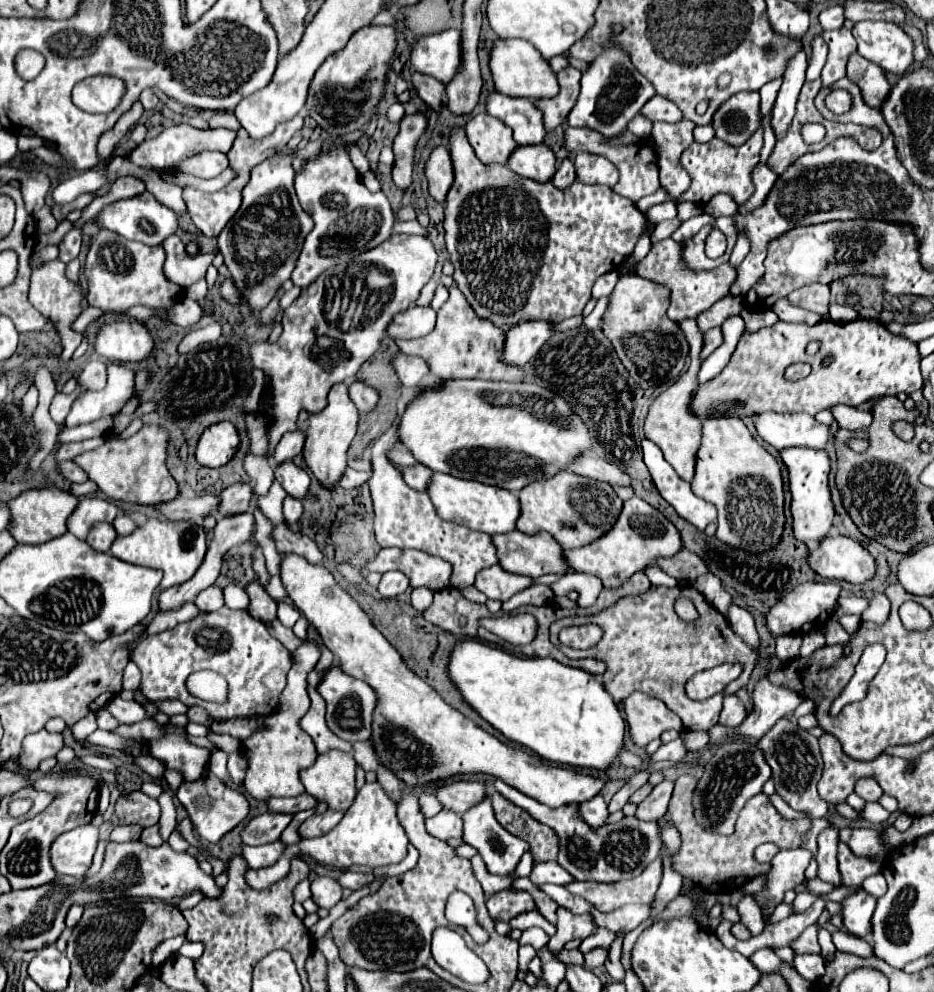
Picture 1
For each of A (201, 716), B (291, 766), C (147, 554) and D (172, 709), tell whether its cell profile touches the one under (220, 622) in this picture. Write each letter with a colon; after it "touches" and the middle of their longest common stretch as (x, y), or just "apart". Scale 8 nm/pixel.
A: touches (204, 708)
B: touches (284, 687)
C: apart
D: touches (171, 700)

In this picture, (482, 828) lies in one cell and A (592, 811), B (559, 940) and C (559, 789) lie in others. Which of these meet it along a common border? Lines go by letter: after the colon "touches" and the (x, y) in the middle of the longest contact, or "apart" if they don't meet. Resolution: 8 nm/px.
A: apart
B: apart
C: apart

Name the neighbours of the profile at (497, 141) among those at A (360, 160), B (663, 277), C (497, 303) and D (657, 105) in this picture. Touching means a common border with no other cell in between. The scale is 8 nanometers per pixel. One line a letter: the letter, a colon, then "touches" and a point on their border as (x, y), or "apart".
A: apart
B: apart
C: touches (476, 155)
D: apart

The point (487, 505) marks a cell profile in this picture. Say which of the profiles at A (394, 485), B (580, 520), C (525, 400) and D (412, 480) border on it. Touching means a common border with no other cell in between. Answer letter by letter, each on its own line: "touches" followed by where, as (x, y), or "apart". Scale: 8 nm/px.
A: touches (454, 521)
B: touches (519, 511)
C: touches (477, 481)
D: touches (430, 481)

